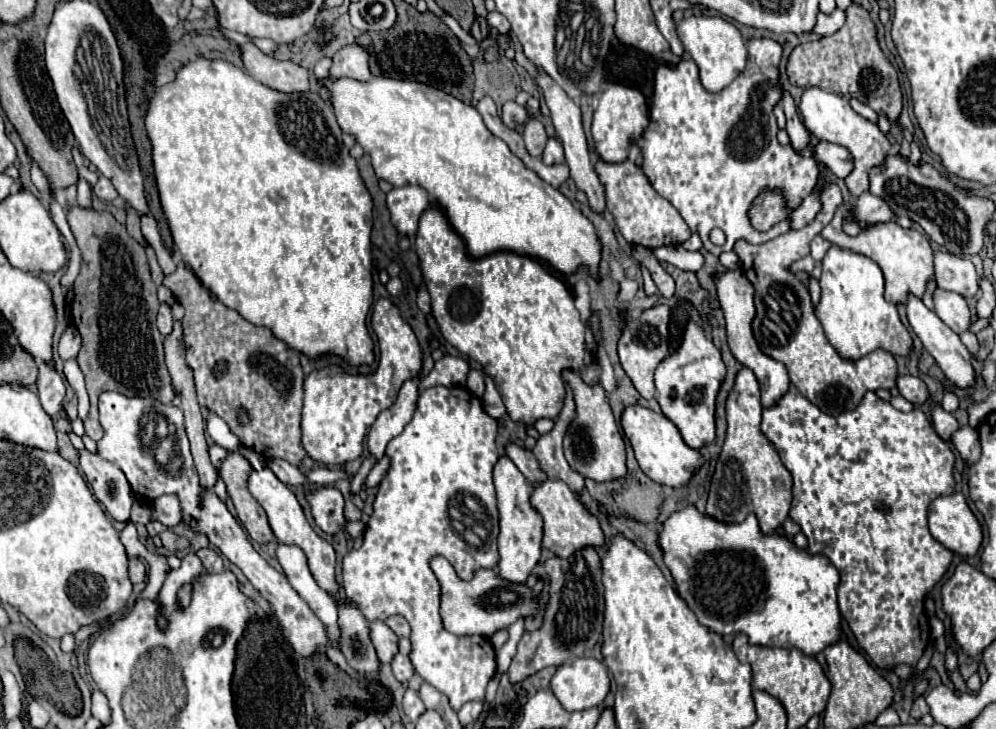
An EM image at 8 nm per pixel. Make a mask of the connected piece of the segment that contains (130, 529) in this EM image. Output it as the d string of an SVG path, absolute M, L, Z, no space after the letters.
M127 523L125 529L121 531L121 543L123 543L123 547L125 547L125 551L127 551L129 557L145 559L143 555L149 553L149 551L145 549L145 545L139 541L139 537L137 537L137 529L135 529L133 523Z

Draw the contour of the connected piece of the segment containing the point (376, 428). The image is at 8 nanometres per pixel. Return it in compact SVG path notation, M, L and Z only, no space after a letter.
M419 377L407 379L399 389L395 403L377 415L377 421L371 425L367 437L367 447L377 459L383 457L389 439L397 437L403 431L403 427L411 421L417 397L419 397Z

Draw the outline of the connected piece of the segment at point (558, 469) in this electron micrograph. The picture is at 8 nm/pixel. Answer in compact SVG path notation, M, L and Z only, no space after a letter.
M567 387L567 397L563 401L563 409L555 421L555 427L553 431L545 433L539 437L535 449L533 449L533 455L537 457L539 461L539 467L541 471L545 471L545 475L549 479L559 479L563 483L569 485L569 489L581 497L581 491L583 491L583 477L573 471L563 455L563 449L561 449L561 441L563 441L563 435L571 423L571 419L575 417L575 405L573 405L573 393L571 389Z

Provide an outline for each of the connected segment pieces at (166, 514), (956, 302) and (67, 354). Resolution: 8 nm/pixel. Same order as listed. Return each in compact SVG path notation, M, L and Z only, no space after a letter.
M163 495L155 503L151 503L149 507L151 507L153 519L167 525L167 527L175 527L183 521L181 505L179 505L179 499L175 495Z
M937 289L933 293L933 303L935 303L935 313L955 333L961 333L961 331L969 329L971 313L969 313L969 307L967 307L965 299L959 293Z
M69 325L59 341L59 355L63 361L75 357L79 353L79 347L81 347L81 339L79 339L79 331L75 331L73 325Z

